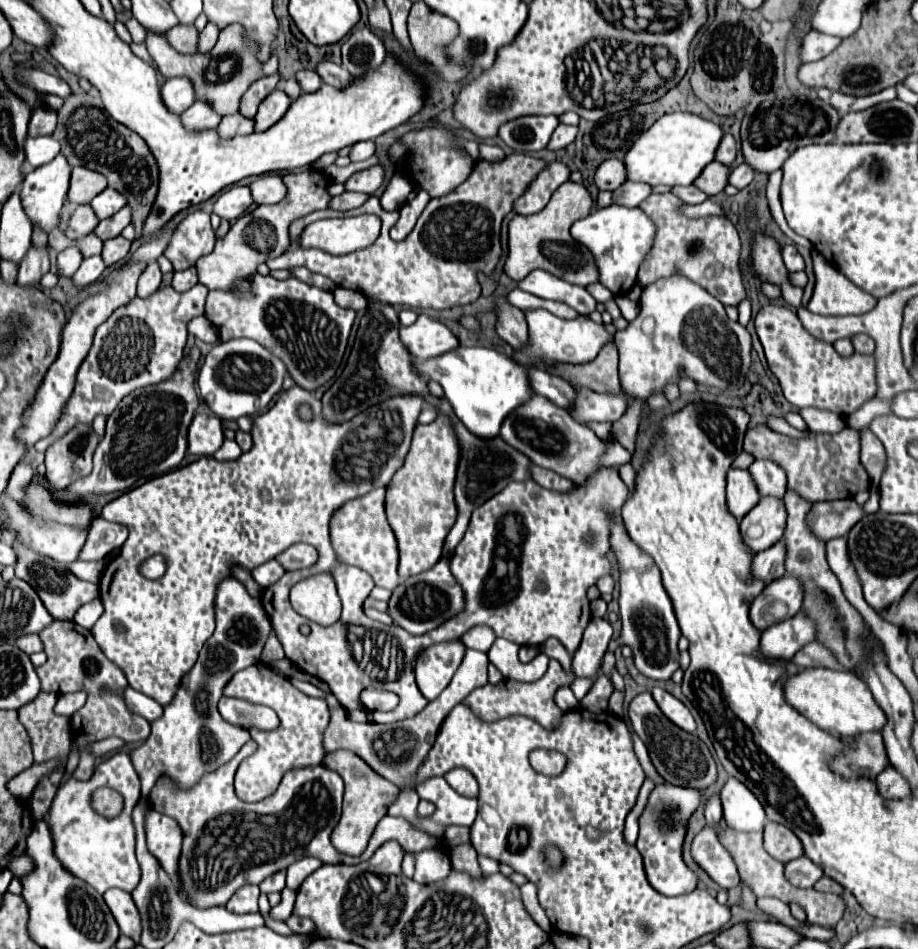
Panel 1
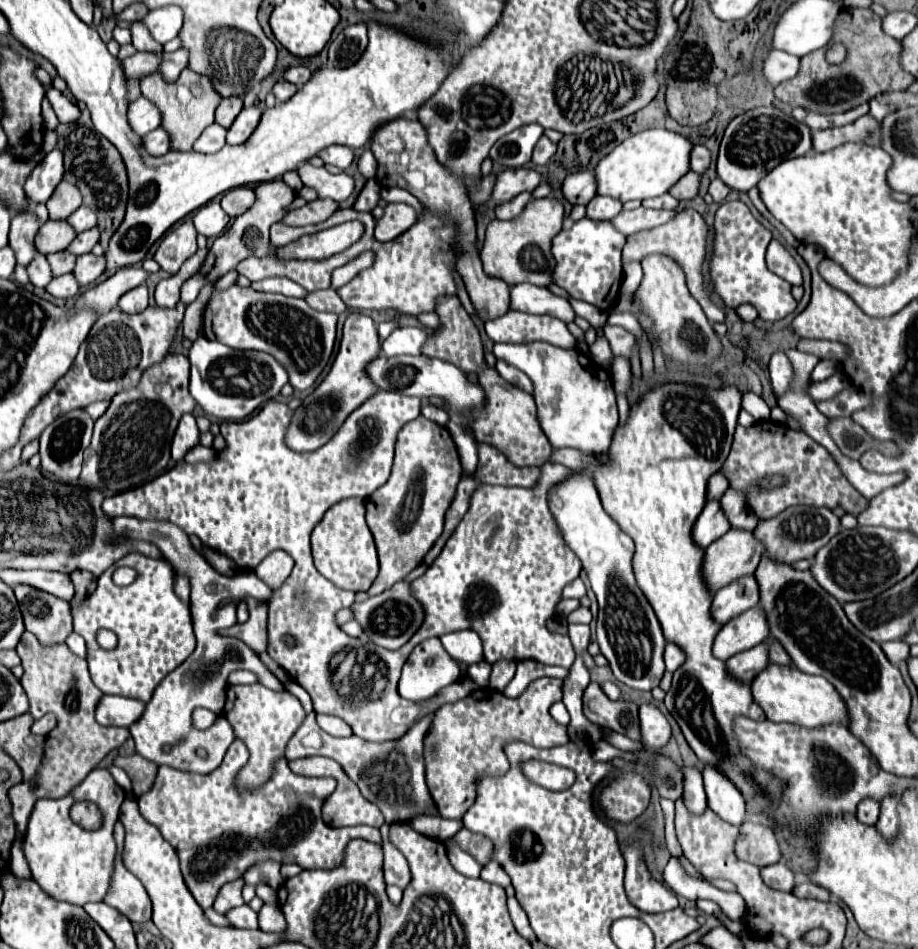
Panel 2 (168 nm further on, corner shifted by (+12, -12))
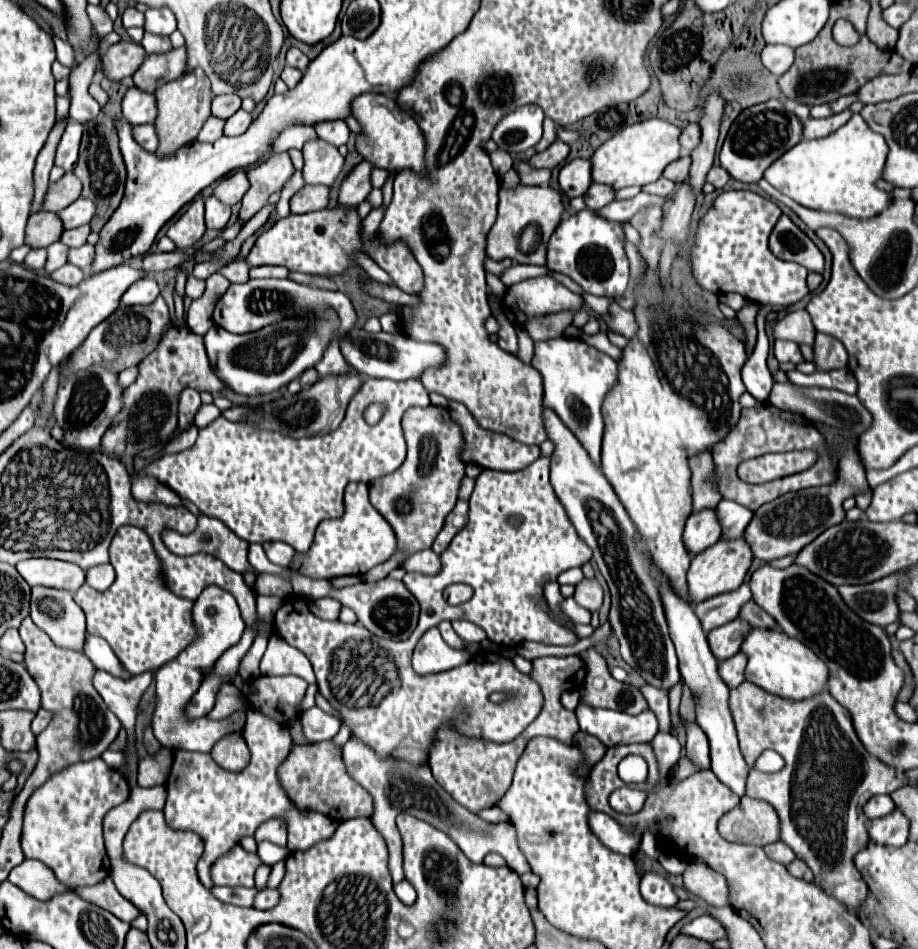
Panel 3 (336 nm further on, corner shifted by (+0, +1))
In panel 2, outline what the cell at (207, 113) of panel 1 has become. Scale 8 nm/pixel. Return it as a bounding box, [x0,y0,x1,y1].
[143,127,169,155]

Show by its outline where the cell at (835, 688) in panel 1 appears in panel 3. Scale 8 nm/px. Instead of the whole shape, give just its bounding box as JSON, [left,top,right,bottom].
[741,628,829,700]

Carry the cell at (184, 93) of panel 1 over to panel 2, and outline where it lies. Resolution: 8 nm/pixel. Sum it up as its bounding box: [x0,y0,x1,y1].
[127,97,161,137]

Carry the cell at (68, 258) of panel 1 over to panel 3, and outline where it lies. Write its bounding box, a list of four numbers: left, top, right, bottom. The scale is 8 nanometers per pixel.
[25,250,47,270]

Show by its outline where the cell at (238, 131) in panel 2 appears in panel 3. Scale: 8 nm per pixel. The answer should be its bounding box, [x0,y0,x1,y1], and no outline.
[225,108,253,136]

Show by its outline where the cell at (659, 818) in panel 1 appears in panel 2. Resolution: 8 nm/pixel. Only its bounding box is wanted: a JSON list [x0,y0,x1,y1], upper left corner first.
[623,841,677,913]

